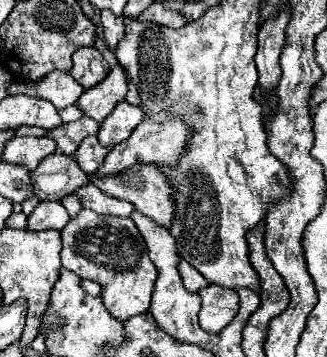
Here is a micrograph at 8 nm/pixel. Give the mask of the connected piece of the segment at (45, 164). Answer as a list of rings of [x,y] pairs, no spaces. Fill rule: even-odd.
[[[54,152],[46,156],[34,172],[30,172],[30,182],[34,194],[40,200],[60,202],[64,196],[74,194],[78,188],[86,186],[90,176],[86,176],[80,166],[76,166],[72,156]]]

